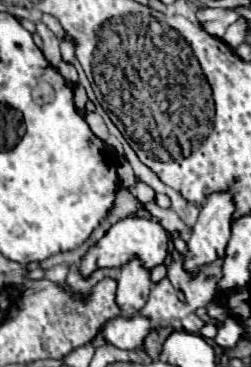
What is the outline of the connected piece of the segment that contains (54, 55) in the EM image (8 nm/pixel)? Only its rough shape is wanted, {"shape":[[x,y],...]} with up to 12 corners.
{"shape":[[36,21],[36,33],[42,39],[44,57],[58,67],[62,61],[58,39],[42,21]]}

